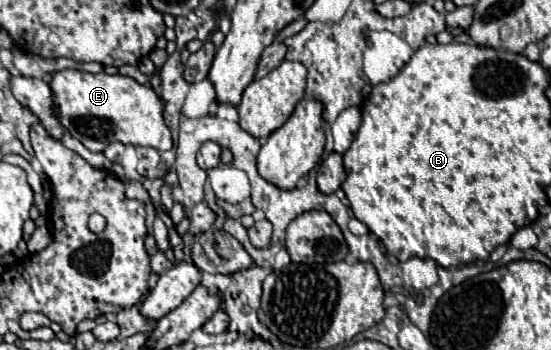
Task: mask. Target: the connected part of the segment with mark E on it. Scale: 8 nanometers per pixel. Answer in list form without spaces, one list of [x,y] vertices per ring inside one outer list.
[[[78,69],[54,73],[48,85],[54,95],[54,113],[60,125],[90,151],[104,151],[112,141],[148,145],[160,151],[172,149],[172,137],[162,119],[162,101],[150,85],[138,85],[126,75],[92,75]]]

